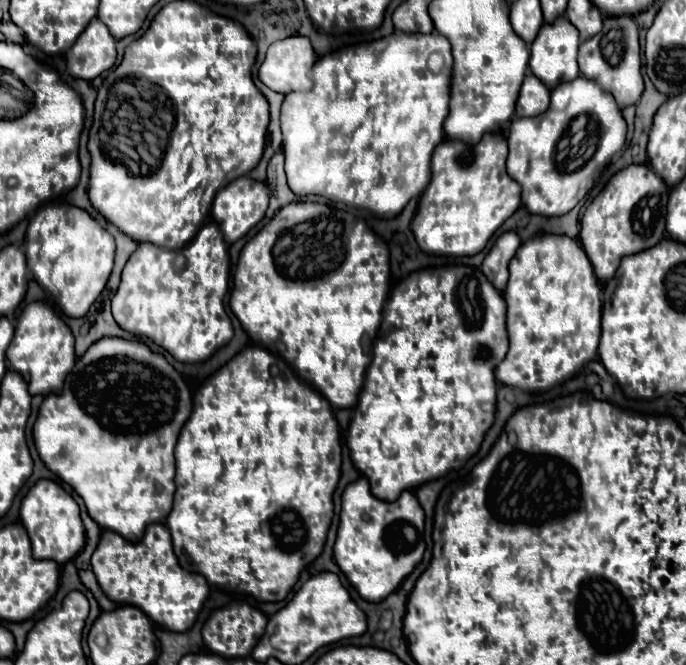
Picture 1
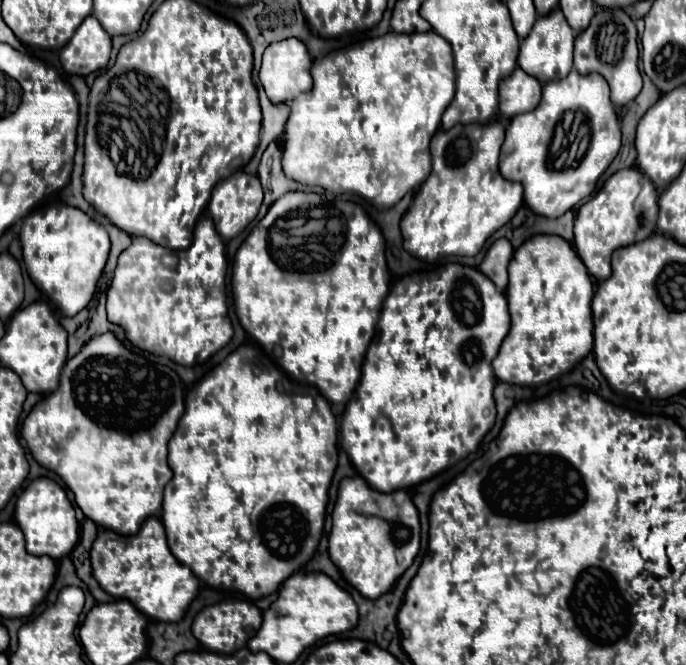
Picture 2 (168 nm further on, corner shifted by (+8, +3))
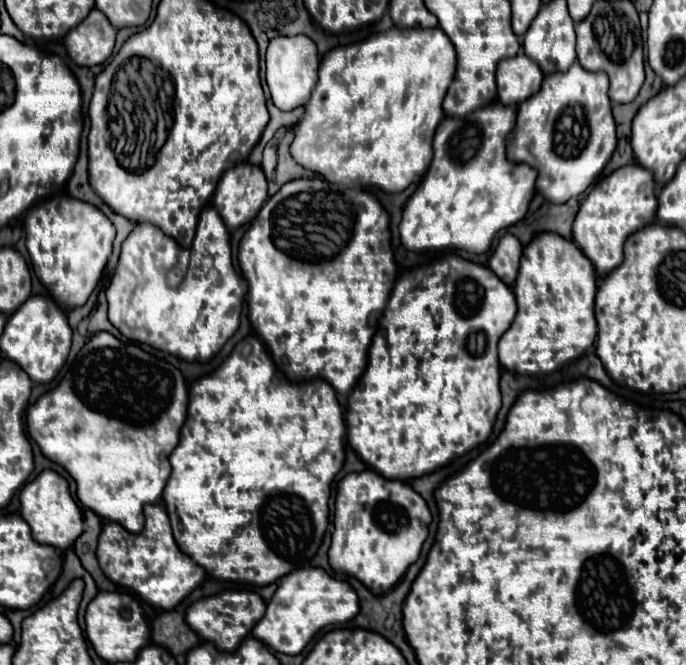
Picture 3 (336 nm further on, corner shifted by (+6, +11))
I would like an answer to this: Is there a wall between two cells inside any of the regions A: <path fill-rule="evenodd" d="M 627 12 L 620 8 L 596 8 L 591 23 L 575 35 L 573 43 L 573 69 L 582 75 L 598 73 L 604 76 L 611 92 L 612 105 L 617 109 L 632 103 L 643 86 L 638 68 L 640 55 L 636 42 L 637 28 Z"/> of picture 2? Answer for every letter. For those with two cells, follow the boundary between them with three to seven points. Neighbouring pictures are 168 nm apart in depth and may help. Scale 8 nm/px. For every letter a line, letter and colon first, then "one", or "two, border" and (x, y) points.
A: one

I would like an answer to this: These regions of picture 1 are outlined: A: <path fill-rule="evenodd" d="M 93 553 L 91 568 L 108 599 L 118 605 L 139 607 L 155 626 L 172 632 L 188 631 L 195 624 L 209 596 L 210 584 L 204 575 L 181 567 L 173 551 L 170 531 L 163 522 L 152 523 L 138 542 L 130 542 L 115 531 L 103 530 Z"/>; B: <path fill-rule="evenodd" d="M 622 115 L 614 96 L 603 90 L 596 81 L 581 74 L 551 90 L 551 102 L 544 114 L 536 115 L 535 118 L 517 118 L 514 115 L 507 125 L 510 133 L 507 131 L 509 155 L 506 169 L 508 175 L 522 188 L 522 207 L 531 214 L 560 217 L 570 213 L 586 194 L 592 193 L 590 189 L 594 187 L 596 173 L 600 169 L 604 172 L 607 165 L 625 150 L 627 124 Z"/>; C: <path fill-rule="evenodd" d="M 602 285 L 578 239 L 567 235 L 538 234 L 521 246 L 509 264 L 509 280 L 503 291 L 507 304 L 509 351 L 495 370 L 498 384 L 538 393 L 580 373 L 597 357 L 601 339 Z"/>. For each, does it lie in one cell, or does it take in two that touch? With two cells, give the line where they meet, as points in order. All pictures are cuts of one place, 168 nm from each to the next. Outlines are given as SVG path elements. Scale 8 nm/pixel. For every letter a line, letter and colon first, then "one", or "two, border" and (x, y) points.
A: one
B: one
C: one

